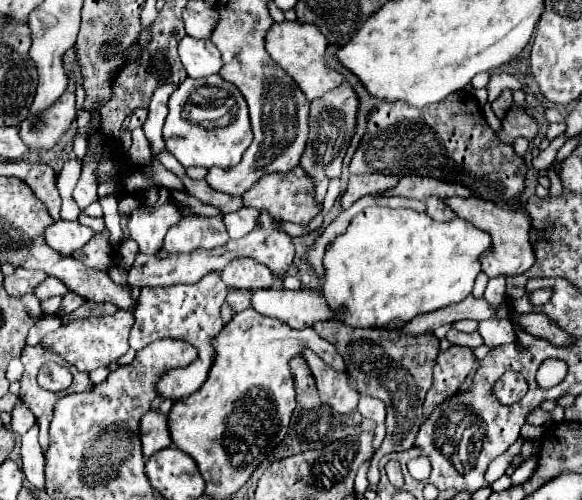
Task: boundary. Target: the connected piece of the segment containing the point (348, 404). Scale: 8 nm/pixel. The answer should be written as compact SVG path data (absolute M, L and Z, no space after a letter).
M304 349L300 355L308 363L312 375L316 379L320 401L330 405L340 415L354 413L356 405L358 405L358 399L360 399L360 393L356 391L356 387L350 381L350 377L346 377L346 373L334 371L330 365L326 365L310 349Z

